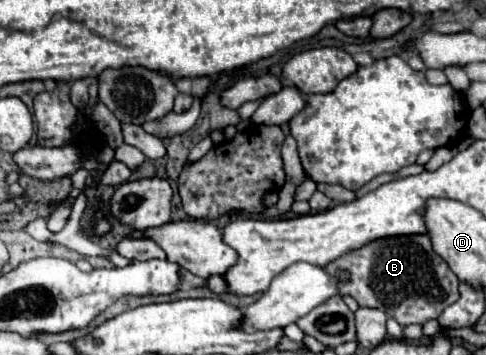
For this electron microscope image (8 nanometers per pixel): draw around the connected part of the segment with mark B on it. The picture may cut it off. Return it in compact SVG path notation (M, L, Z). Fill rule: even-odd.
M427 234L373 240L357 250L345 252L327 264L325 272L337 280L341 296L355 298L361 308L377 308L393 316L401 326L425 324L427 320L439 318L439 314L459 298L459 280L445 260L435 254ZM339 272L349 272L349 278L341 280Z

